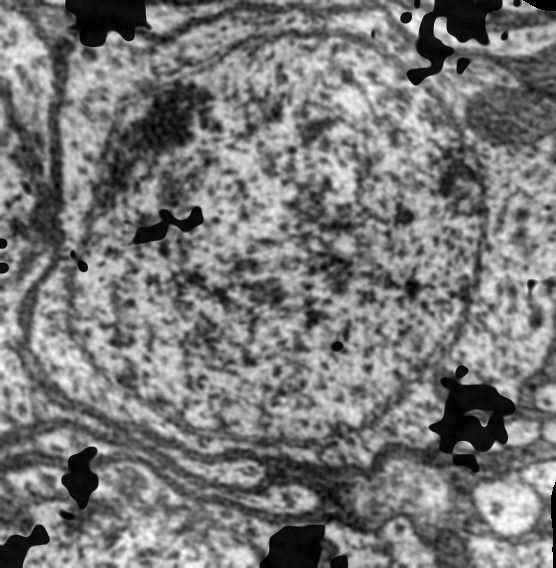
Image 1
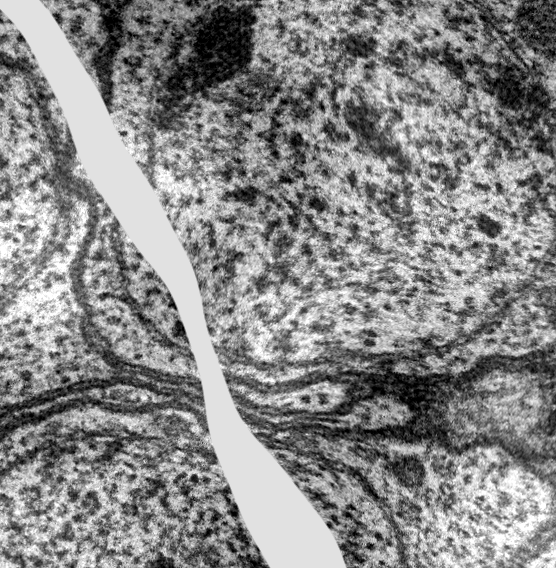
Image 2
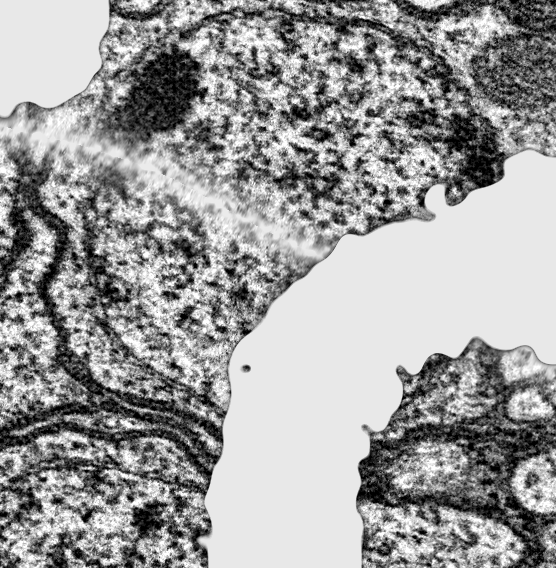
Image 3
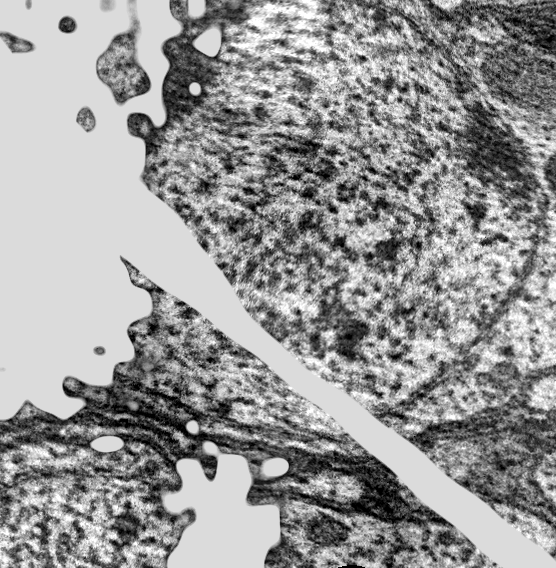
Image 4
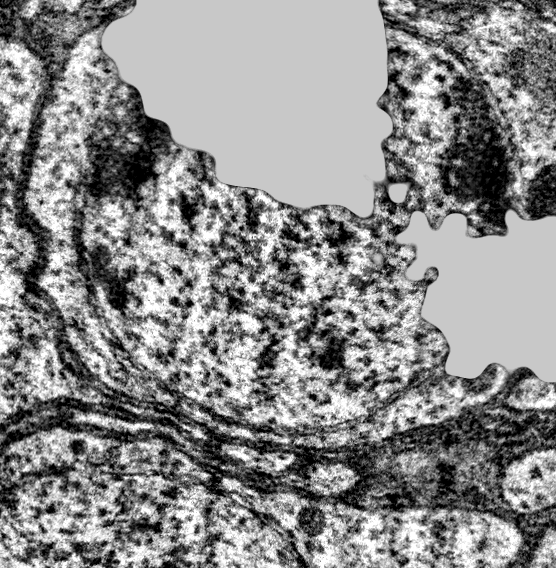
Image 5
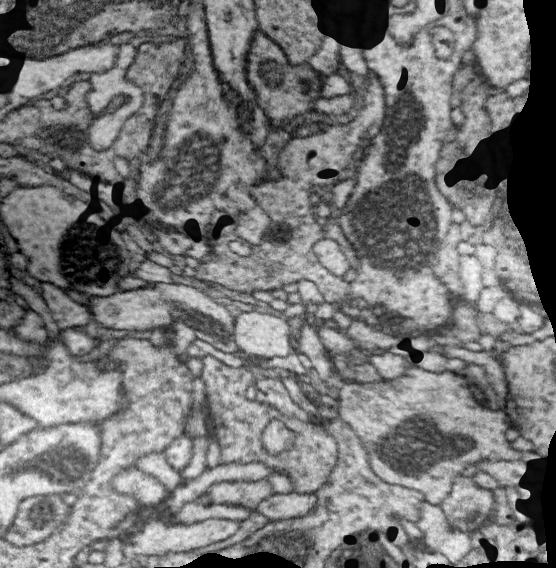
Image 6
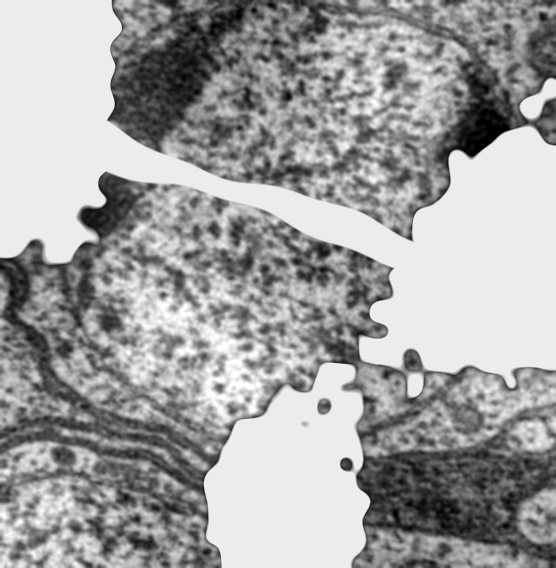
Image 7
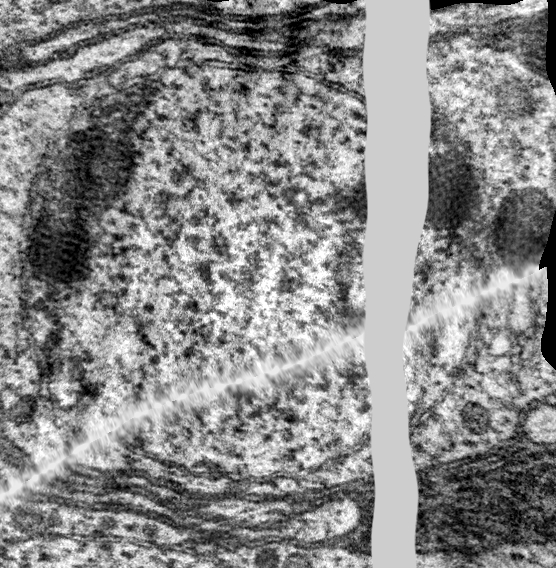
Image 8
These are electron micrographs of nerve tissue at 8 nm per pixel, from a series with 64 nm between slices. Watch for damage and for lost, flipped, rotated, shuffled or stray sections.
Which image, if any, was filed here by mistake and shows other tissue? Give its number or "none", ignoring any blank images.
6

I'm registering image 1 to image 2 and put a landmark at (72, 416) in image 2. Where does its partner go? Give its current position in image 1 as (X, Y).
(24, 473)

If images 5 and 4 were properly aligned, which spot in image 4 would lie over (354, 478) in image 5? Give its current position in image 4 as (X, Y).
(371, 491)

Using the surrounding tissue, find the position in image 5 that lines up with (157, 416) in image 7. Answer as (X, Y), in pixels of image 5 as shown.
(165, 399)

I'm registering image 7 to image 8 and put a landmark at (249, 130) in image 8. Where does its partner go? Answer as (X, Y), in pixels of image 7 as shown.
(327, 67)

